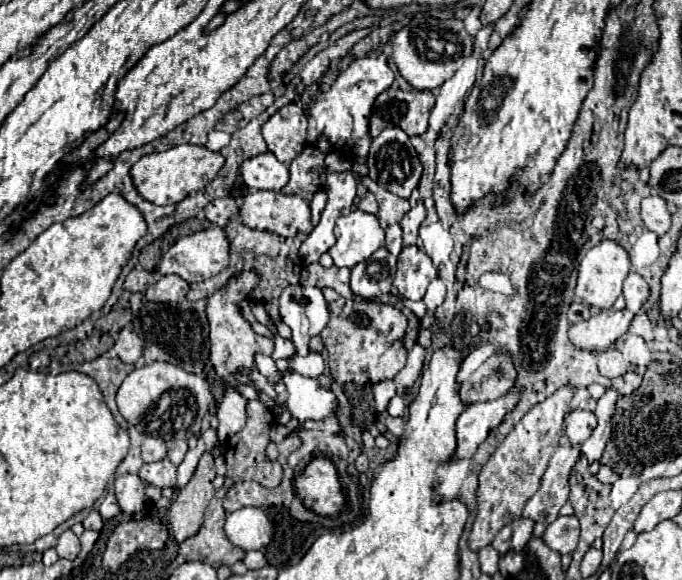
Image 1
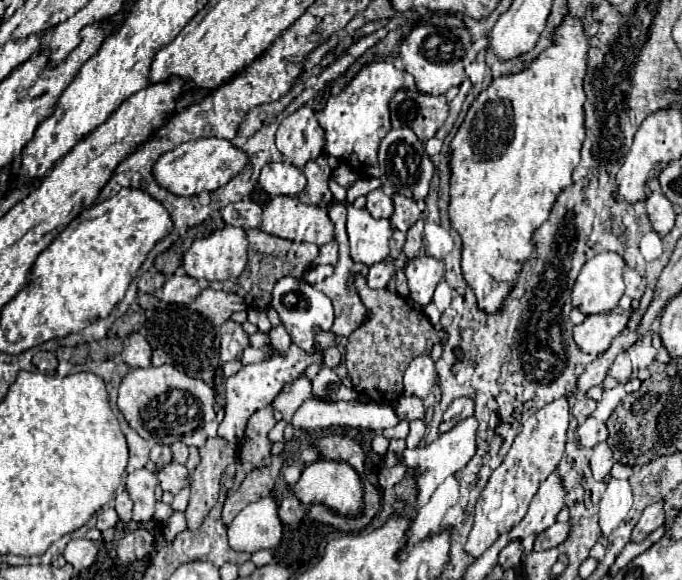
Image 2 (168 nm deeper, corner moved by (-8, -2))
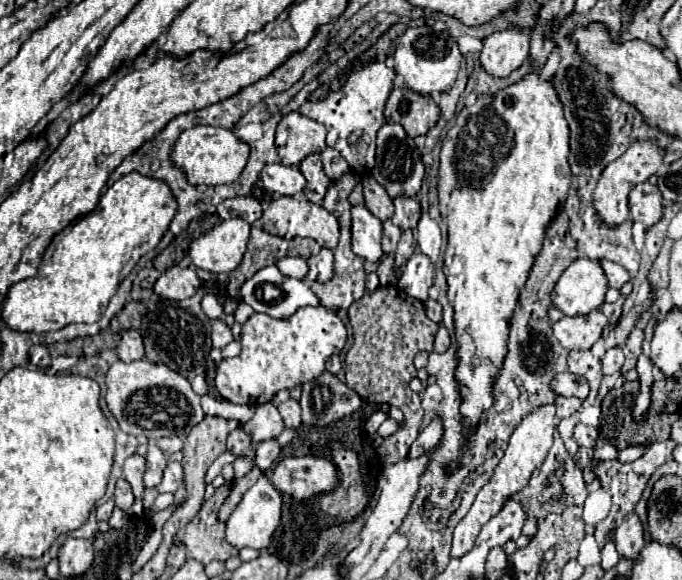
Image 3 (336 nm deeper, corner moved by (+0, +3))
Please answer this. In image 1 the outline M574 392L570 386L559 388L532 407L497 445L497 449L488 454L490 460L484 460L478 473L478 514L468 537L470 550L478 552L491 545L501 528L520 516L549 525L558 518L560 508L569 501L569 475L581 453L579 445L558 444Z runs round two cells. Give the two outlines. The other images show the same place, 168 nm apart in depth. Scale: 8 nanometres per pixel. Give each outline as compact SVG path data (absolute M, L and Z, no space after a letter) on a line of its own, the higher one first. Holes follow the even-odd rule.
M570 386L559 388L546 400L536 404L514 426L514 430L503 438L495 451L490 452L490 460L484 460L479 469L477 490L477 513L468 537L468 547L474 552L491 545L496 534L505 524L523 516L524 506L540 489L548 464L564 433L564 419L568 413L568 403L575 389Z
M576 444L557 446L540 489L524 506L524 517L549 525L558 518L560 508L569 501L569 475L580 453L580 446Z

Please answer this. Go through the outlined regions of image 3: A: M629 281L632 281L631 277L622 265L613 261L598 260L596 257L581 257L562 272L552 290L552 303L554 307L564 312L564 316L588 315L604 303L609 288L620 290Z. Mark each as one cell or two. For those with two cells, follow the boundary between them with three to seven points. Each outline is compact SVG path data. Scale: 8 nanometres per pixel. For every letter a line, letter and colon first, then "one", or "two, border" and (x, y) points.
A: two, border (599, 260), (604, 274), (609, 287)

